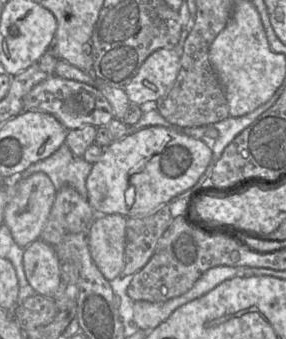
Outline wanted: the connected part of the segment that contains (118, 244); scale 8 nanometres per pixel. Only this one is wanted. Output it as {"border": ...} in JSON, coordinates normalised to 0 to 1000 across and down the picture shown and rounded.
{"border":[[[420,631],[339,634],[304,684],[318,758],[381,832],[434,794],[441,652]]]}

